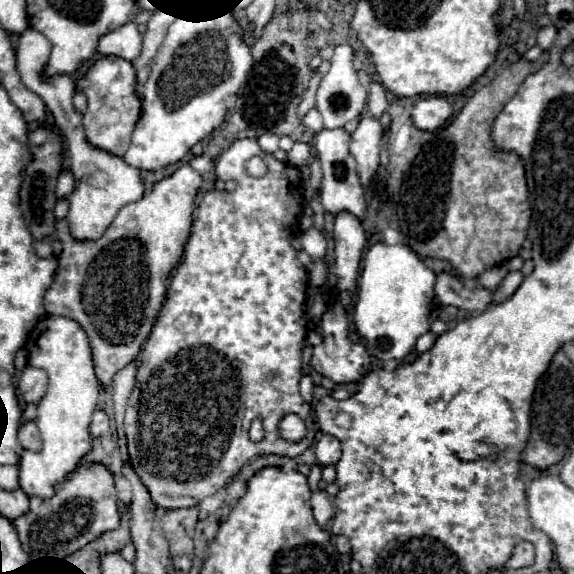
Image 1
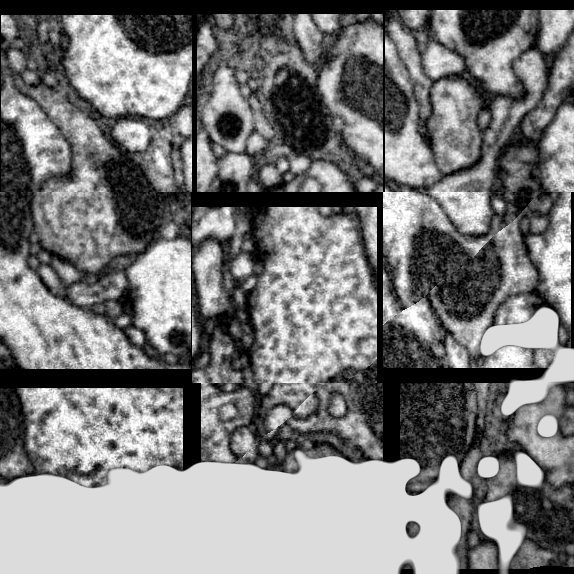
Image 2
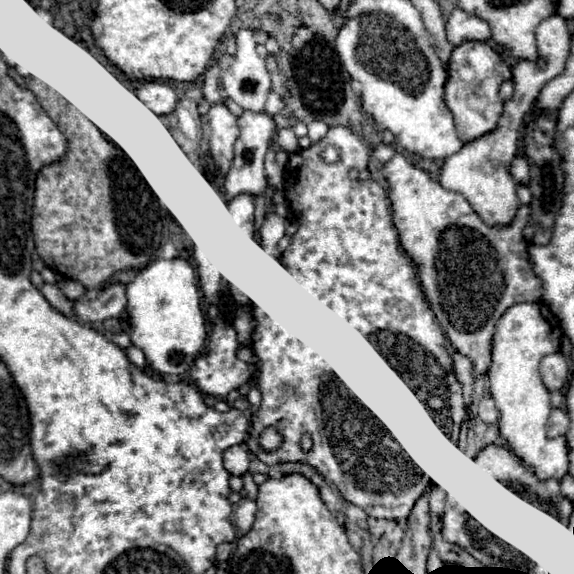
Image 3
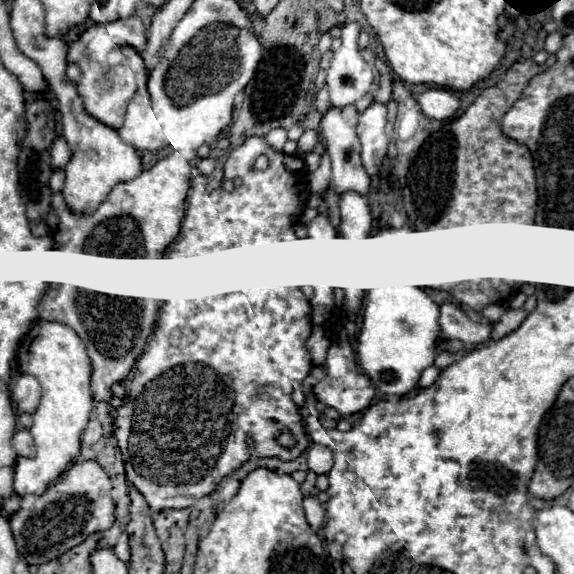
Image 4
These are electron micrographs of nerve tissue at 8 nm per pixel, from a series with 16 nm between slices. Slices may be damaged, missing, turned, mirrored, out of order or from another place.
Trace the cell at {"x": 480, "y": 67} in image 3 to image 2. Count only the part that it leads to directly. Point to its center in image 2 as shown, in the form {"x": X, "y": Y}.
{"x": 454, "y": 134}

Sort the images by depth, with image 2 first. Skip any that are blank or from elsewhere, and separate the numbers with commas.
2, 1, 3, 4

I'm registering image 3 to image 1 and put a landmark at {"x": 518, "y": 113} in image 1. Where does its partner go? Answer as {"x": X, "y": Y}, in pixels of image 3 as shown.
{"x": 40, "y": 128}

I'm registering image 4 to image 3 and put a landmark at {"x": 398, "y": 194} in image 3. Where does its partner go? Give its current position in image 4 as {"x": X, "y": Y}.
{"x": 179, "y": 184}

